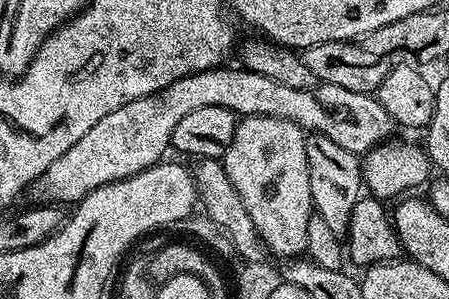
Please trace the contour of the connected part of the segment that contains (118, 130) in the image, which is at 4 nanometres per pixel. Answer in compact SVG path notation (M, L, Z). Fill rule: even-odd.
M218 67L175 79L171 87L158 93L135 99L119 111L111 111L104 119L99 119L75 147L59 155L39 179L30 183L27 197L38 205L72 206L81 201L91 191L107 183L115 183L158 164L170 152L173 132L178 123L191 111L199 107L227 107L241 117L274 117L287 119L305 130L306 134L322 133L346 151L366 155L372 149L388 142L394 136L395 126L391 115L383 111L372 93L346 91L334 85L314 84L311 89L287 87L267 75L259 75L244 67L229 69Z

